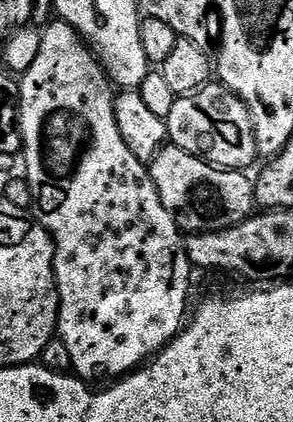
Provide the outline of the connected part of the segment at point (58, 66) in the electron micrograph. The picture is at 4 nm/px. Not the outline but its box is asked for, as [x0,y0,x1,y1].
[19,19,194,383]

